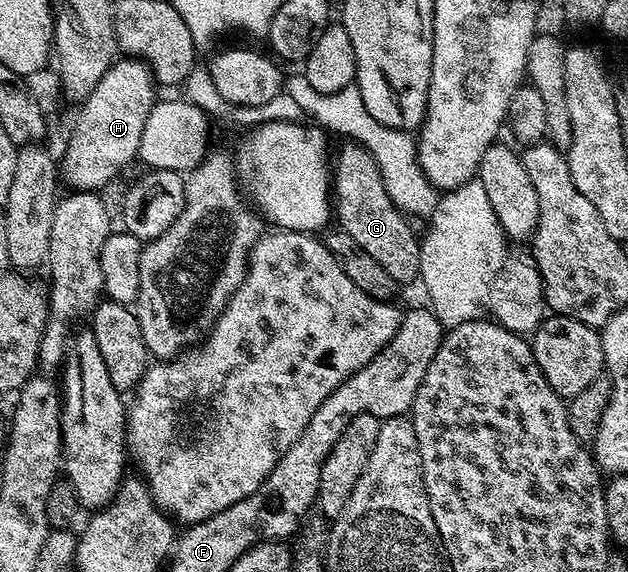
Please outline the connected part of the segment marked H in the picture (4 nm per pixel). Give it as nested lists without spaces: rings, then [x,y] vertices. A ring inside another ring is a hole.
[[[119,59],[101,75],[101,83],[82,101],[67,150],[61,157],[61,177],[75,191],[103,191],[103,188],[139,156],[141,131],[145,131],[145,119],[157,100],[156,82],[150,69],[142,61]]]

